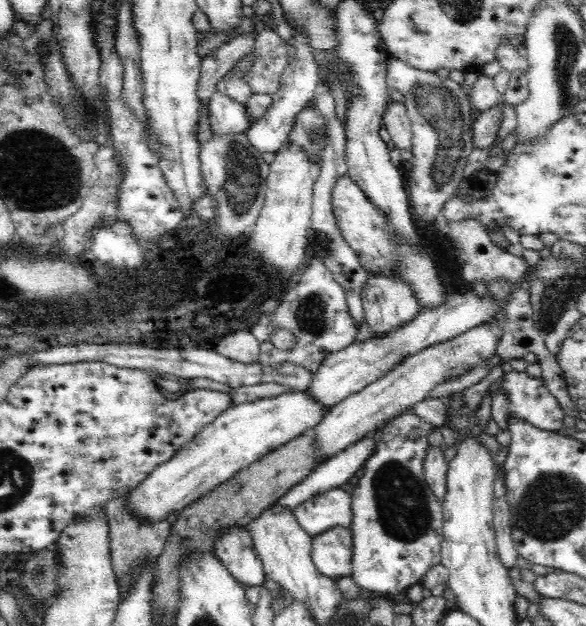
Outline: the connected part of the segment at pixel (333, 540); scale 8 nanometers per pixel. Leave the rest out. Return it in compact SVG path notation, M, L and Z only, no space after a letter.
M333 526L313 537L312 560L317 570L335 581L352 572L353 540L350 528Z

